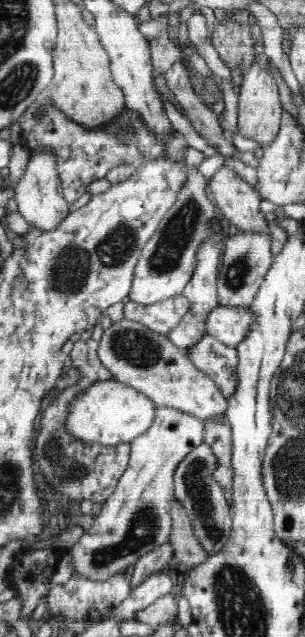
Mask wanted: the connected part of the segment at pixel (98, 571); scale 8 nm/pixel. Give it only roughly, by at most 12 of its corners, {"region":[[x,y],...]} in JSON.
{"region":[[157,407],[74,572],[109,580],[168,542],[174,472],[204,422]]}

